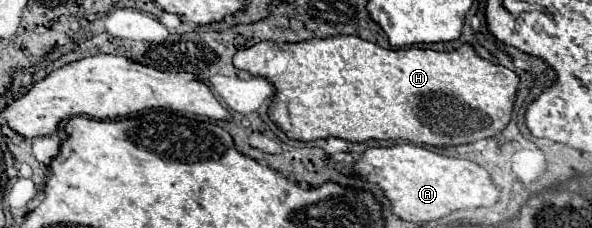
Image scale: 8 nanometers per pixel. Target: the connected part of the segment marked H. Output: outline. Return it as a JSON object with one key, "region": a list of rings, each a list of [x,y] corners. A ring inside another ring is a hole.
{"region":[[[336,35],[328,39],[310,39],[300,43],[262,41],[240,49],[234,55],[234,67],[264,77],[274,87],[270,119],[294,141],[314,141],[338,137],[344,141],[410,141],[416,145],[458,145],[488,139],[500,133],[512,115],[512,103],[518,89],[514,71],[478,57],[472,45],[454,51],[432,51],[420,47],[384,49],[354,35]],[[276,103],[286,105],[286,113],[276,113]]]}

